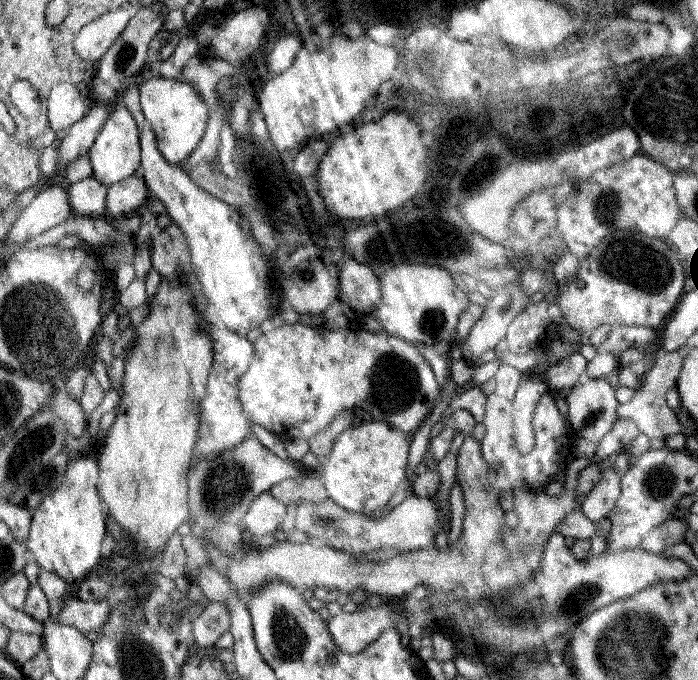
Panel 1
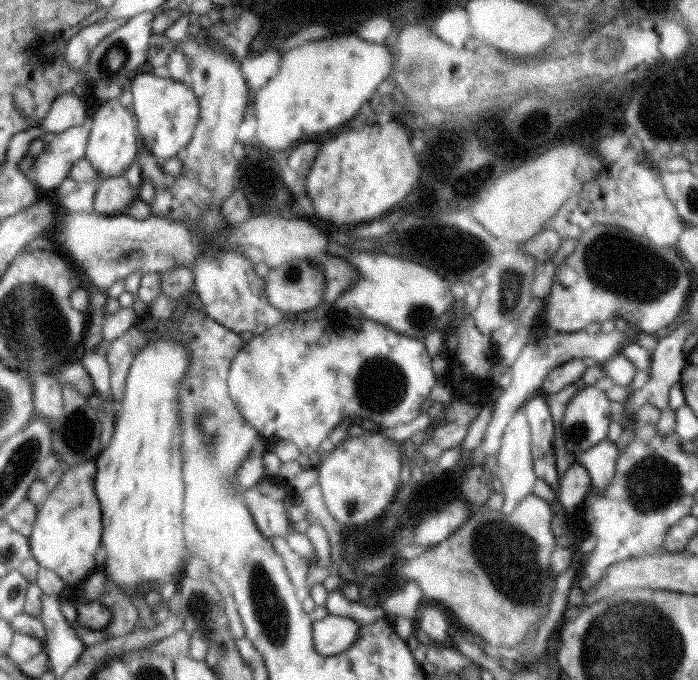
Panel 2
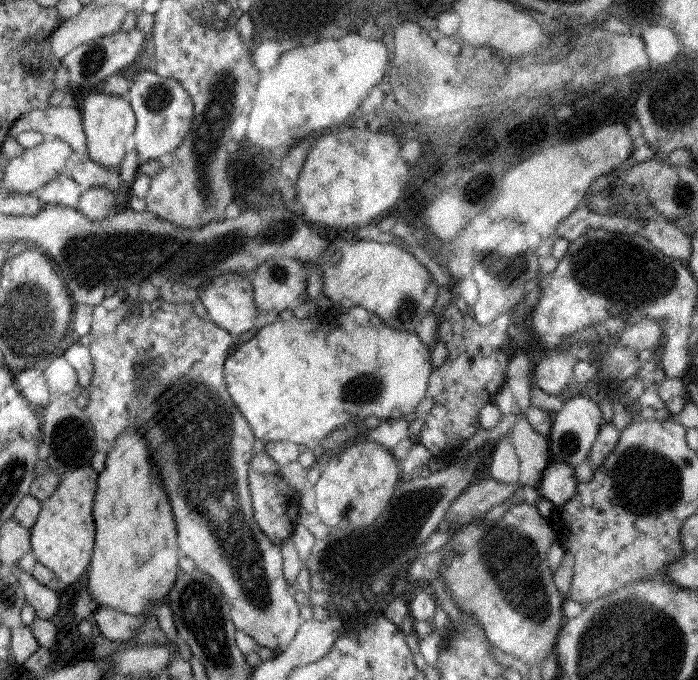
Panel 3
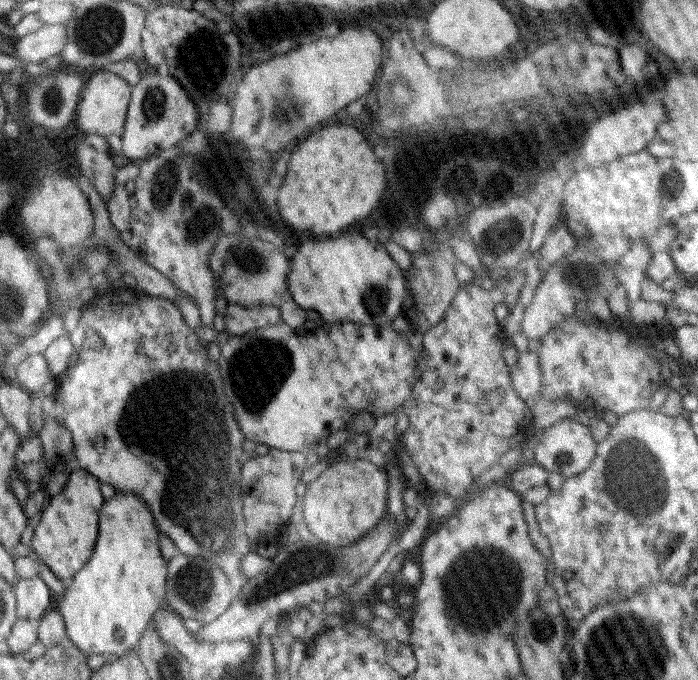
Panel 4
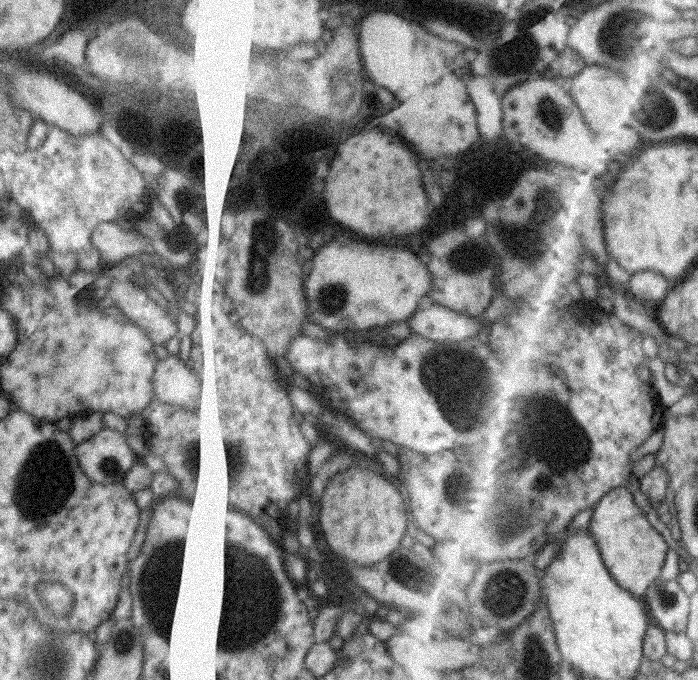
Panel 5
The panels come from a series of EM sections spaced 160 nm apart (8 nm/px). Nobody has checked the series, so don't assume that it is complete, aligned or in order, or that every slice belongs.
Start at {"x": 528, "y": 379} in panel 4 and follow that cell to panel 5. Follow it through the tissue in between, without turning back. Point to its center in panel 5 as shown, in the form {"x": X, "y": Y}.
{"x": 175, "y": 385}

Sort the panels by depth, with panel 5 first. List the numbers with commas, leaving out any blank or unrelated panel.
5, 4, 3, 2, 1

